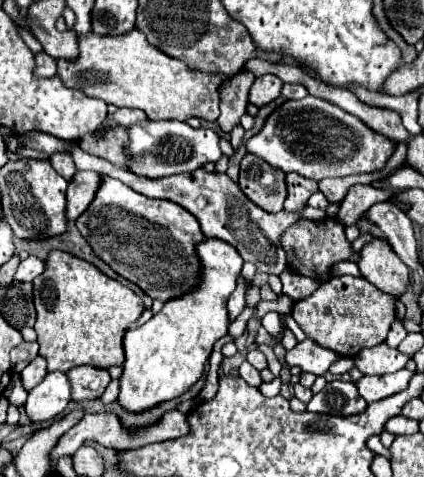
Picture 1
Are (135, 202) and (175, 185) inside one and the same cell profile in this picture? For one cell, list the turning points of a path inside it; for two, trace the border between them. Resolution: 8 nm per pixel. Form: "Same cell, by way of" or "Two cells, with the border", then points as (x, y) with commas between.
Two cells, with the border (102, 176), (121, 180), (121, 183), (125, 183), (131, 189), (151, 199), (174, 201), (197, 218), (202, 232), (208, 238)

